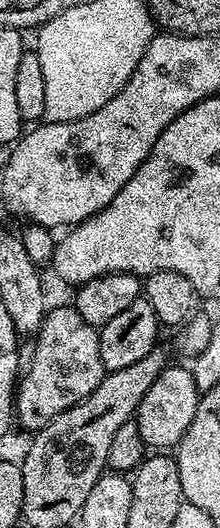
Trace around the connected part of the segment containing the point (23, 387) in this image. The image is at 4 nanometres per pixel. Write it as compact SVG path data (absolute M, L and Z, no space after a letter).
M73 306L66 308L51 307L42 325L38 327L34 344L34 357L30 369L25 369L20 385L16 390L16 412L22 415L21 427L37 430L51 424L64 410L76 406L107 374L100 358L99 329L93 328Z

